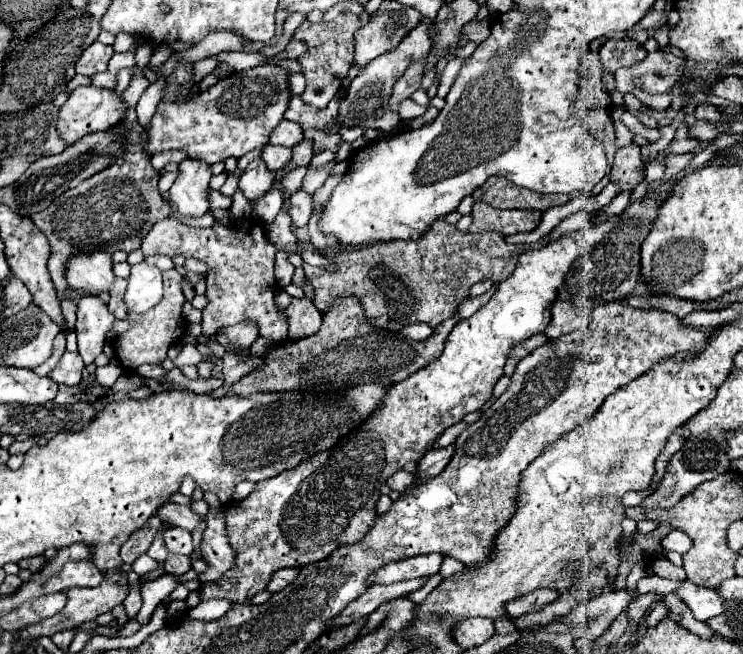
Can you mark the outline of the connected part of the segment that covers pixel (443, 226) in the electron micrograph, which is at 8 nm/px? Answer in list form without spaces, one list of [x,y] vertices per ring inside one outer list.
[[[438,218],[432,224],[432,228],[424,232],[418,240],[394,240],[364,248],[348,248],[328,258],[332,262],[330,268],[312,268],[306,262],[302,264],[302,268],[316,290],[312,302],[322,314],[326,314],[330,306],[336,304],[340,298],[354,296],[360,300],[364,308],[364,318],[372,326],[390,332],[400,332],[404,326],[416,322],[426,322],[432,328],[436,328],[440,322],[444,322],[454,314],[456,306],[468,296],[468,290],[474,282],[484,278],[490,278],[494,282],[506,280],[516,268],[518,252],[524,252],[524,246],[506,244],[498,232],[482,232],[482,234],[462,232],[454,224],[448,224],[444,218]]]

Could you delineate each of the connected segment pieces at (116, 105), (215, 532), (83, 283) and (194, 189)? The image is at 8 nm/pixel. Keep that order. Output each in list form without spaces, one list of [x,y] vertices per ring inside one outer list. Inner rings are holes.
[[[94,84],[88,86],[78,86],[70,98],[66,100],[66,104],[60,108],[58,114],[58,132],[62,134],[62,138],[72,144],[78,138],[82,138],[84,134],[90,132],[98,132],[98,130],[108,130],[112,126],[116,126],[124,116],[126,116],[126,100],[120,98],[120,94],[116,90],[110,88],[98,88]]]
[[[212,508],[206,514],[206,530],[200,544],[202,558],[210,564],[208,572],[200,574],[200,582],[218,582],[234,566],[234,550],[226,536],[226,514],[222,508]]]
[[[94,252],[94,254],[88,254],[88,256],[84,254],[80,258],[70,260],[66,278],[70,288],[82,294],[100,296],[102,292],[110,292],[114,284],[110,254]]]
[[[192,158],[180,162],[178,178],[168,190],[172,212],[182,218],[200,218],[210,212],[210,178],[210,166],[206,166],[204,162],[194,162]]]

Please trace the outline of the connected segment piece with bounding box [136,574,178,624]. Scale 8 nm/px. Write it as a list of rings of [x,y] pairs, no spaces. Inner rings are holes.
[[[162,574],[160,578],[152,580],[152,582],[144,582],[142,584],[142,608],[136,614],[136,620],[140,624],[148,624],[150,616],[154,612],[154,608],[166,598],[170,596],[170,592],[178,586],[178,576],[176,574]]]

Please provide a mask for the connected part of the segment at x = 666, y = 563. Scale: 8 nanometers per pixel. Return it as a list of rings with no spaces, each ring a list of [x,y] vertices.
[[[656,558],[654,560],[654,572],[658,574],[658,576],[662,576],[662,578],[668,578],[668,580],[686,580],[686,572],[684,572],[684,568],[676,568],[670,560],[666,560],[666,558]]]

